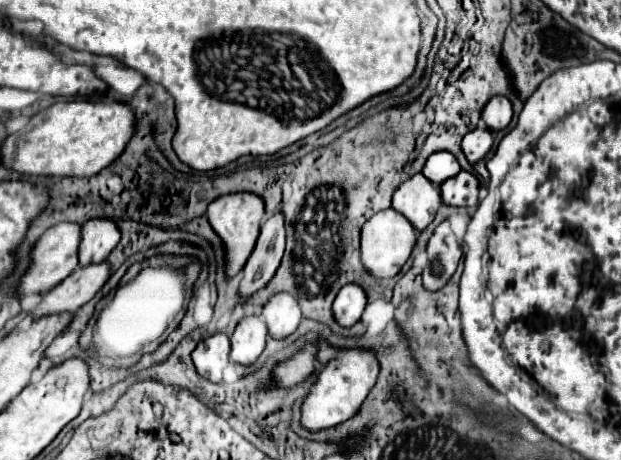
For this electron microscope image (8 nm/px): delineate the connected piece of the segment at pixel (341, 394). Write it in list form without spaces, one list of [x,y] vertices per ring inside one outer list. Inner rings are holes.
[[[346,349],[340,359],[330,359],[324,365],[318,375],[316,389],[312,389],[302,403],[302,427],[306,427],[308,431],[320,431],[350,419],[358,411],[358,407],[374,387],[380,371],[374,353],[374,349]]]

